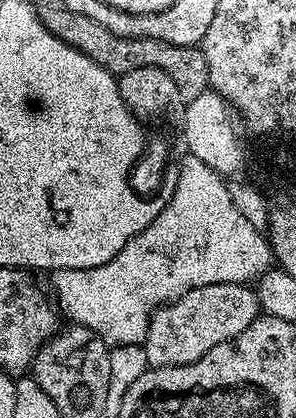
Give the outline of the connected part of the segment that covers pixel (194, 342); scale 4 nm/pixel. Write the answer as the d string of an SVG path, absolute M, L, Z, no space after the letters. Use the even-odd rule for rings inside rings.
M210 283L206 287L194 287L177 301L155 309L148 321L142 348L152 367L194 363L202 359L206 351L218 347L218 343L226 343L242 335L242 331L246 331L246 327L250 327L261 313L255 288L247 284Z

